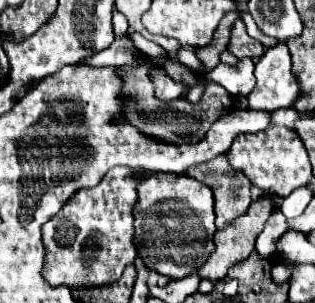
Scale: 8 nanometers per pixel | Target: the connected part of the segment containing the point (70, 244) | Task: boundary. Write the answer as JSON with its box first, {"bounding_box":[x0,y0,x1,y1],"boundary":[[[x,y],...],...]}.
{"bounding_box":[43,167,141,287],"boundary":[[[113,167],[105,173],[101,183],[91,189],[77,191],[63,209],[51,217],[43,225],[43,243],[45,243],[45,265],[43,265],[43,277],[51,285],[67,283],[69,287],[93,287],[117,281],[125,269],[125,265],[133,263],[137,257],[135,245],[133,245],[133,207],[137,203],[137,179],[141,171],[129,169],[129,167]]]}

